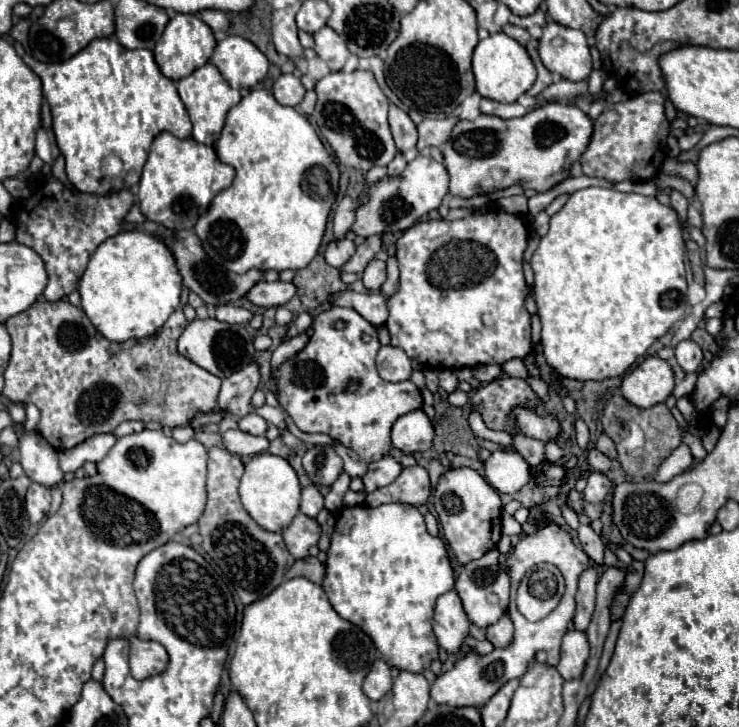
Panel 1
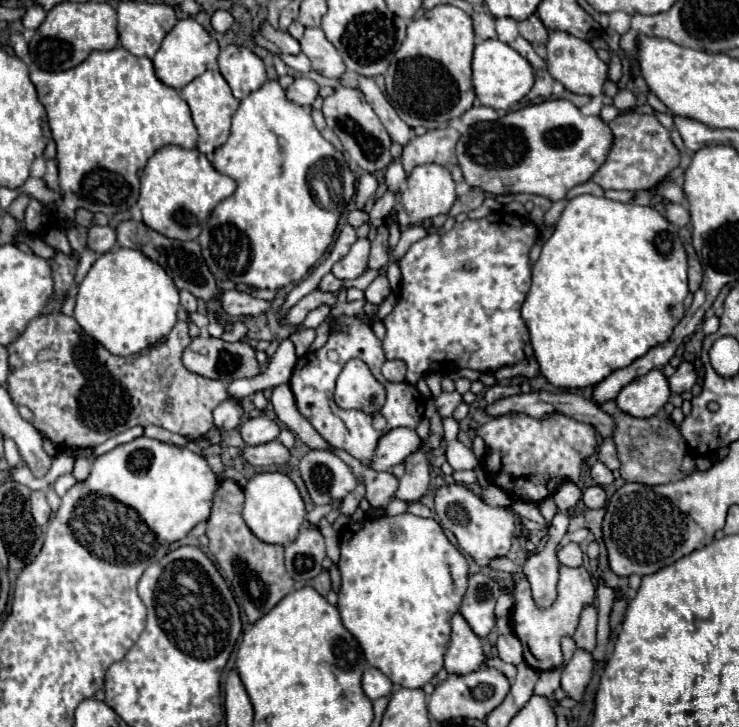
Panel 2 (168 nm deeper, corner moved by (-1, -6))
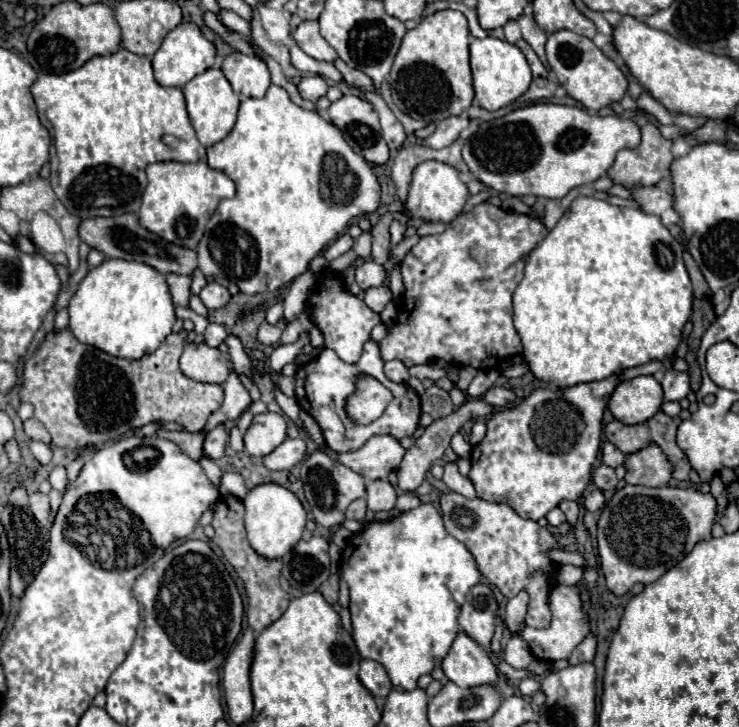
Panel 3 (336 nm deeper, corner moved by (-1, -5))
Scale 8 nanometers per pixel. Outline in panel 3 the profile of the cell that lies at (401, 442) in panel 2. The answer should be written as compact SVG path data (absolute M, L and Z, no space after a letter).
M376 435L358 451L334 453L326 449L326 453L372 481L372 479L386 479L390 471L398 469L406 449L392 435Z

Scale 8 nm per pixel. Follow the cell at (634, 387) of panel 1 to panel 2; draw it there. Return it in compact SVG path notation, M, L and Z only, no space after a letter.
M650 370L648 374L632 380L616 396L618 408L634 418L650 418L670 398L670 386L662 370Z

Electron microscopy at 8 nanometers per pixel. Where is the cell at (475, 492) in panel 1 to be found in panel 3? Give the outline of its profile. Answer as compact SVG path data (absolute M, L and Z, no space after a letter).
M448 491L440 497L440 509L444 517L446 531L466 545L466 549L474 555L480 573L496 585L504 597L514 597L520 589L526 589L530 595L530 617L526 623L530 627L548 627L550 609L548 609L548 593L550 583L546 573L554 567L554 563L544 557L544 551L552 547L564 547L566 551L574 549L574 535L566 535L562 539L554 539L548 529L540 527L532 519L520 517L506 503L488 503L484 499L466 499L460 493Z

